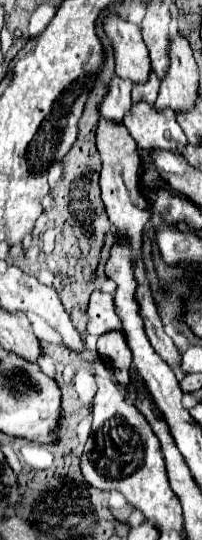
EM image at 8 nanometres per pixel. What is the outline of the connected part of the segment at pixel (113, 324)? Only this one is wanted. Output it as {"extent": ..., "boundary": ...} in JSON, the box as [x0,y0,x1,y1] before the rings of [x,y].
{"extent":[87,291,123,337],"boundary":[[[95,291],[91,295],[87,315],[89,315],[89,323],[87,323],[87,333],[89,335],[99,337],[99,335],[109,333],[109,331],[123,333],[121,319],[115,311],[115,303],[113,303],[113,297],[109,293]]]}

